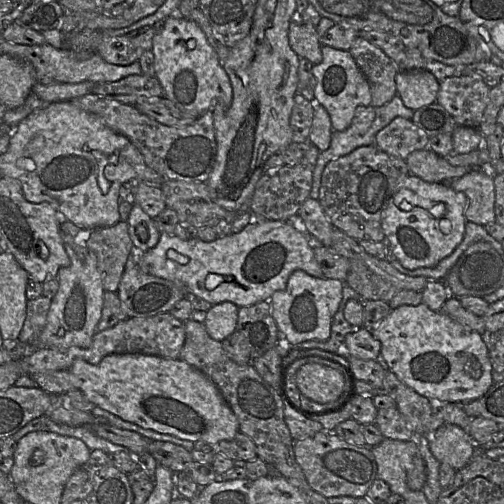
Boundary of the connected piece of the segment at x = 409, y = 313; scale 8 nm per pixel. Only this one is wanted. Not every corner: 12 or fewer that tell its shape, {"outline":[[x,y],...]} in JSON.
{"outline":[[425,303],[371,333],[380,358],[429,400],[494,384],[482,335]]}

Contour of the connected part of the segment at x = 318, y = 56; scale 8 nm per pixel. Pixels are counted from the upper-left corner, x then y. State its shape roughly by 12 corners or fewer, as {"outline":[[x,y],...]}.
{"outline":[[298,16],[289,26],[289,43],[300,58],[322,62],[317,30]]}

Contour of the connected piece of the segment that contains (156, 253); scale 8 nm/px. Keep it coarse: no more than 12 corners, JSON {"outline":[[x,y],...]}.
{"outline":[[302,220],[212,242],[161,233],[138,266],[212,305],[324,277]]}

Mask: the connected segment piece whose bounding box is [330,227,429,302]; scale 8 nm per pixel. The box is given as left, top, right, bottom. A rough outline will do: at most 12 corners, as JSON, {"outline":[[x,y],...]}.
{"outline":[[334,227],[335,252],[350,262],[346,282],[366,300],[390,302],[429,281],[370,255]]}

